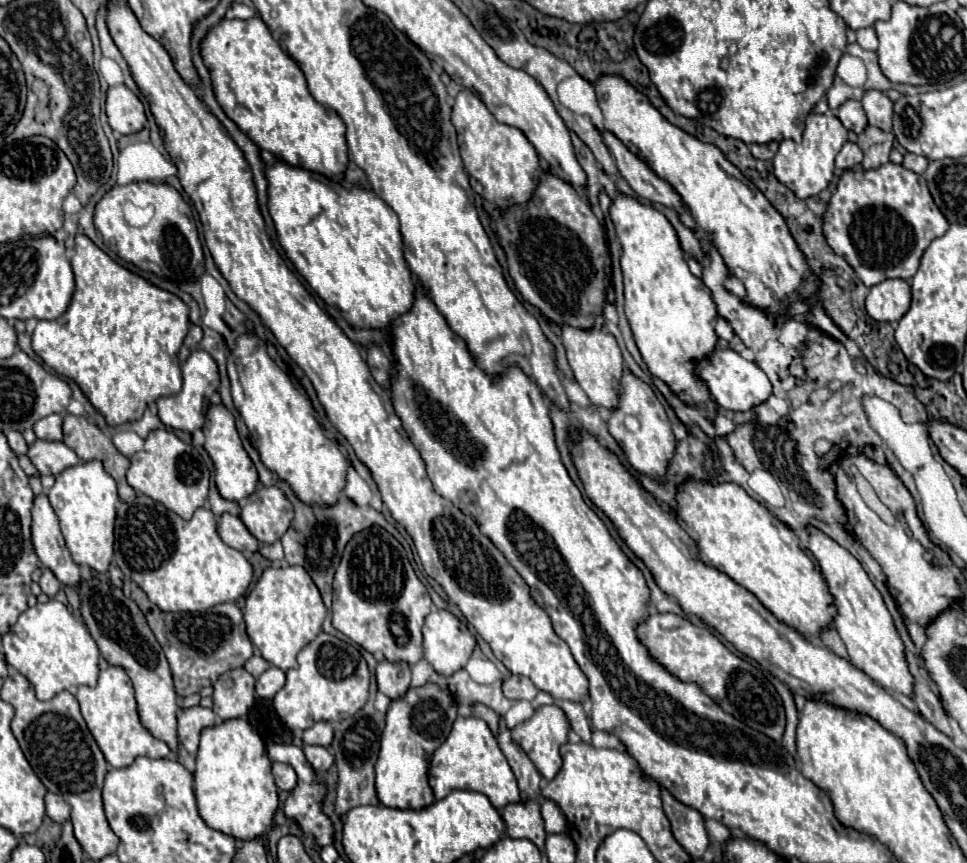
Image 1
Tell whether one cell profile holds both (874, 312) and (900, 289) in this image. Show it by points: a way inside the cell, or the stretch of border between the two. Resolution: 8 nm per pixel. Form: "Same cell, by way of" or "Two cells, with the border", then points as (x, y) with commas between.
Same cell, by way of (879, 316), (900, 309)

